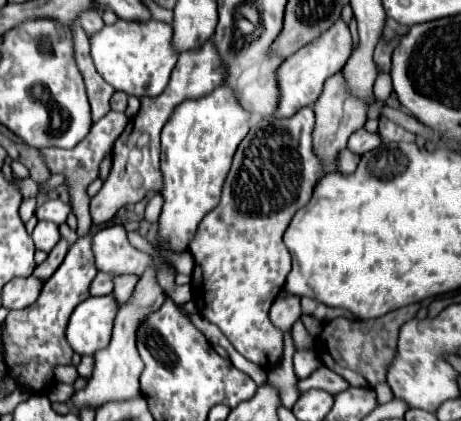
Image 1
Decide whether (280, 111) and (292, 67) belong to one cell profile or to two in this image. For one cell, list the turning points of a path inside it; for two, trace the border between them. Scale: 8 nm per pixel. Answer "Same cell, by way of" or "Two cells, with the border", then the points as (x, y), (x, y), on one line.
Same cell, by way of (289, 90)

